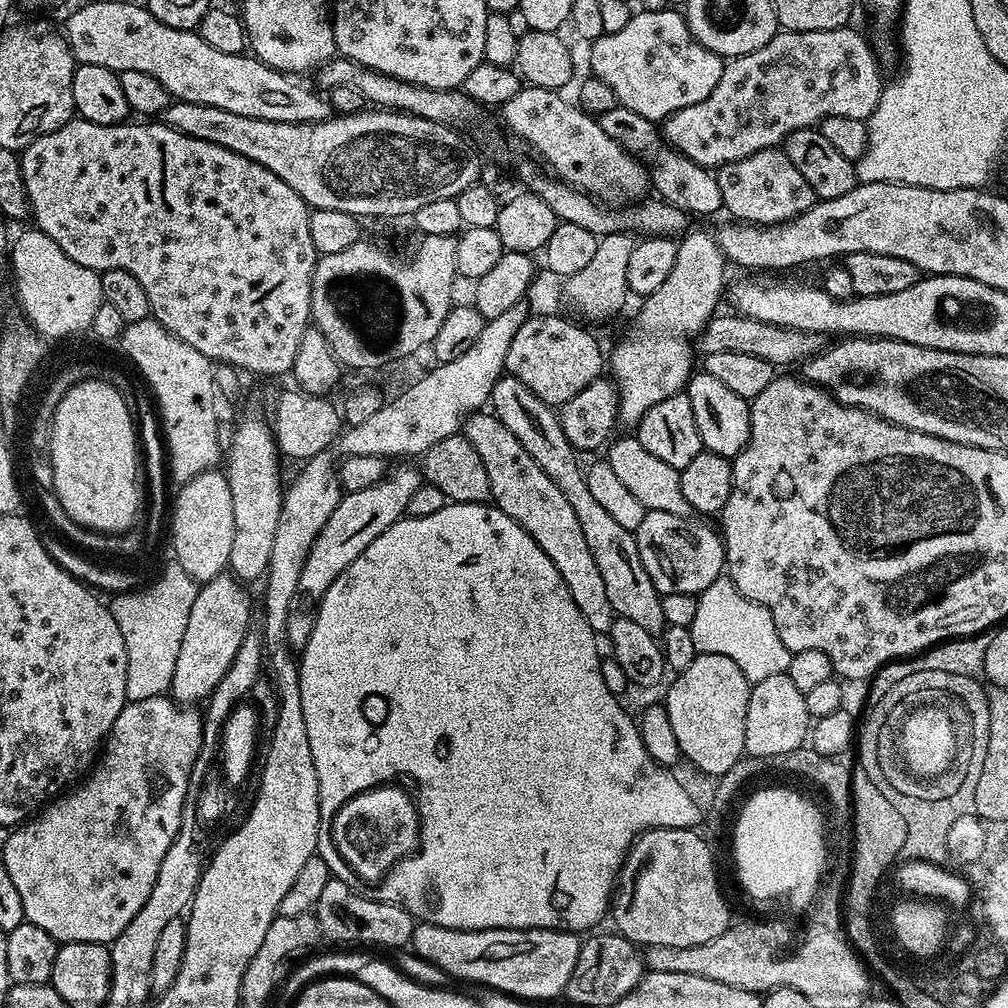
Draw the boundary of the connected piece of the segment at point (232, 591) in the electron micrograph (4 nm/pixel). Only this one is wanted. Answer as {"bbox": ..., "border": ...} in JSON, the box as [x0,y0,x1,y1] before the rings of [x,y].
{"bbox":[170,574,252,706],"border":[[[221,574],[197,587],[190,622],[186,624],[172,675],[170,692],[177,703],[192,706],[204,697],[207,699],[227,676],[233,658],[249,635],[248,623],[252,620],[252,600],[243,586],[235,575]]]}

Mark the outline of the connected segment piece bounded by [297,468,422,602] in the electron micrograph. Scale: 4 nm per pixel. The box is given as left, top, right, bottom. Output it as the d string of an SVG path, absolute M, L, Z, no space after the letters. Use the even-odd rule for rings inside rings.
M400 468L393 474L392 480L383 479L379 484L371 484L369 488L363 488L357 492L348 492L343 497L340 505L330 515L329 521L322 526L316 541L308 551L301 570L301 577L298 578L298 596L302 601L312 600L319 602L326 594L326 590L382 534L382 530L390 527L395 520L401 519L408 511L408 503L422 483L422 476L419 471L412 468Z

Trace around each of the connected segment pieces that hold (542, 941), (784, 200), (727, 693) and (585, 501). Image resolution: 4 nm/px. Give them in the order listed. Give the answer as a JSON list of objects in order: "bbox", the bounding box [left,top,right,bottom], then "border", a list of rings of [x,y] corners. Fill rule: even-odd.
[{"bbox":[410,923,582,1002],"border":[[[417,923],[412,930],[410,948],[413,948],[422,959],[436,968],[441,968],[448,976],[456,980],[469,980],[472,984],[485,984],[486,989],[495,990],[497,993],[504,993],[507,996],[519,997],[524,1001],[538,1002],[538,1000],[552,1000],[559,997],[564,991],[564,986],[570,978],[570,970],[574,970],[574,962],[578,962],[578,954],[582,940],[577,933],[559,932],[557,928],[535,928],[534,930],[454,930],[446,926],[434,926],[433,924]]]},{"bbox":[714,147,818,224],"border":[[[757,147],[756,152],[746,158],[721,164],[714,175],[722,190],[724,208],[732,215],[729,217],[746,224],[781,224],[793,220],[818,199],[810,182],[802,178],[798,166],[794,166],[779,147]]]},{"bbox":[663,652,750,778],"border":[[[701,652],[675,677],[676,681],[668,688],[668,700],[663,701],[665,710],[670,714],[670,726],[674,726],[674,738],[678,738],[678,746],[686,760],[690,760],[695,769],[705,776],[719,778],[733,769],[740,756],[745,755],[744,739],[746,738],[746,706],[750,682],[738,670],[730,658],[722,654]]]},{"bbox":[490,374,666,637],"border":[[[511,374],[501,376],[499,382],[492,387],[490,404],[491,407],[496,407],[502,428],[514,434],[514,438],[522,444],[530,458],[553,480],[554,485],[560,488],[573,507],[615,615],[630,618],[630,622],[650,630],[652,636],[659,637],[666,628],[662,594],[654,586],[650,574],[646,574],[646,566],[642,566],[635,531],[621,526],[615,518],[610,518],[610,513],[603,506],[598,506],[594,494],[590,494],[585,469],[582,464],[580,468],[579,462],[576,461],[578,459],[576,449],[566,442],[557,413],[551,407],[541,406],[538,397],[526,386],[522,386],[522,382],[518,382],[518,378]],[[528,408],[538,410],[531,412]]]}]

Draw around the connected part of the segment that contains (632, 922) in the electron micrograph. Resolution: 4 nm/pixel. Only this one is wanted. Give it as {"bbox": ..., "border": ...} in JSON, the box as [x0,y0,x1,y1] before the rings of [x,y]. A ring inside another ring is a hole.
{"bbox":[619,828,734,946],"border":[[[658,828],[645,836],[638,848],[648,857],[620,916],[619,935],[637,946],[702,946],[702,942],[718,938],[734,917],[728,913],[728,904],[720,893],[711,846],[692,828]]]}

